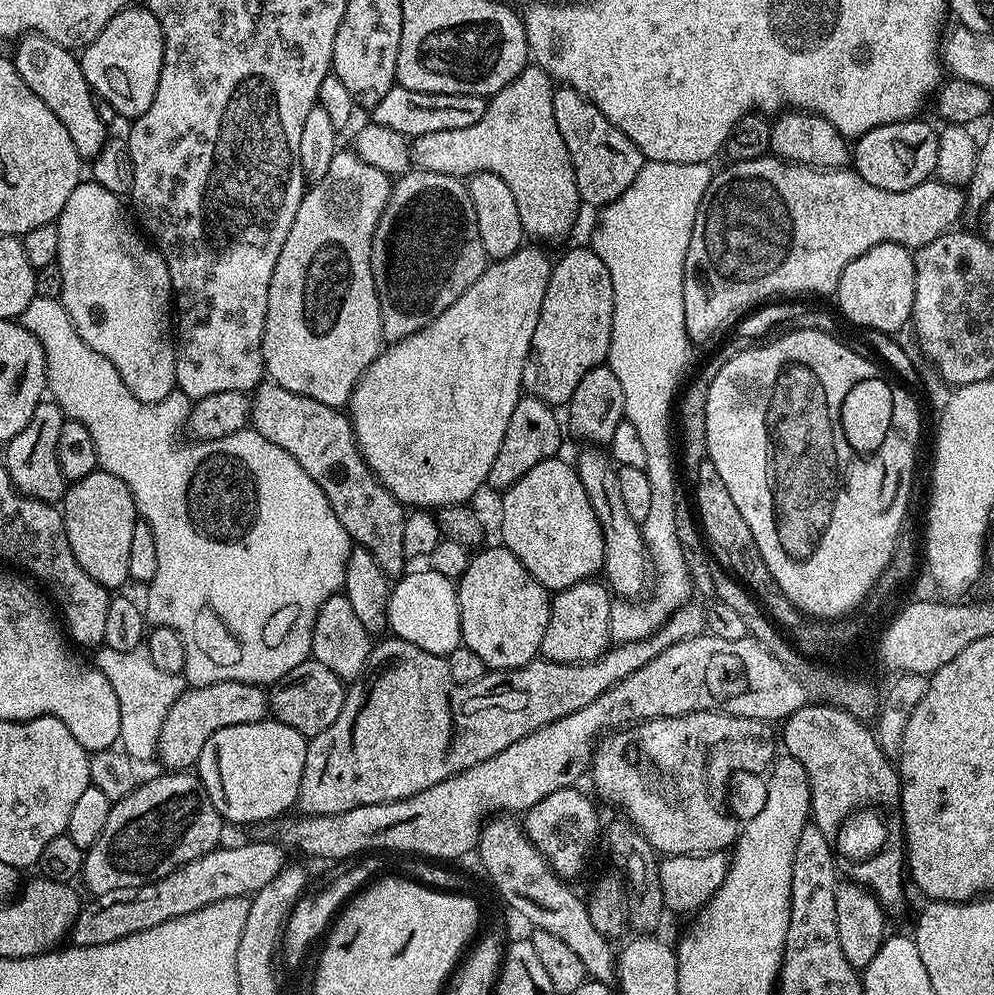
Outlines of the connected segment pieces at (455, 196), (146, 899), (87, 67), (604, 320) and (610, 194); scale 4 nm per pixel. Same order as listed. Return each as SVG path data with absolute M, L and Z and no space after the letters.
M409 170L393 183L392 192L374 230L370 266L378 294L384 340L395 342L422 330L442 310L454 306L482 275L490 261L478 234L478 218L474 214L472 195L459 176Z
M256 840L253 844L236 844L233 848L217 846L204 856L183 864L166 878L146 884L131 893L129 900L116 898L111 902L100 902L97 908L81 907L78 918L70 933L70 940L75 947L106 946L106 942L118 942L130 934L162 926L170 918L202 910L219 900L235 896L251 897L266 882L274 882L280 871L286 866L285 849L275 842Z
M146 6L124 8L106 22L98 38L83 49L79 61L93 93L99 99L110 102L117 114L129 118L146 114L146 110L150 110L150 102L154 102L154 94L158 94L158 78L162 74L162 26Z
M591 247L570 249L552 266L550 286L546 288L546 298L542 298L542 314L538 314L532 349L528 352L528 361L522 374L523 391L553 406L567 405L574 390L578 390L578 382L582 382L586 370L594 370L607 361L613 318L614 286L610 282L610 270L606 270L602 258L598 258L598 254L594 254Z
M557 87L554 91L554 118L558 122L558 130L562 130L562 138L566 142L566 150L574 166L574 178L578 186L578 194L585 205L603 206L614 202L638 178L638 170L646 163L644 155L605 118L598 106L594 106L582 94L572 88Z

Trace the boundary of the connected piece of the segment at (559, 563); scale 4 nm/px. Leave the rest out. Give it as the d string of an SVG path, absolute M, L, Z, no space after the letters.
M561 458L538 462L518 482L503 489L500 536L510 551L534 574L537 582L555 594L583 580L593 579L604 567L602 526L575 467Z

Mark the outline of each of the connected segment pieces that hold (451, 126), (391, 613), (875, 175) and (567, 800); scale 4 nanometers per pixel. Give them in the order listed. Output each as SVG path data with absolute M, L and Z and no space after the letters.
M399 86L392 88L382 102L378 102L370 110L371 123L387 126L390 130L398 130L398 134L415 138L422 134L434 134L438 130L463 130L466 126L474 126L474 122L486 114L488 100L474 94L430 94L418 90L406 90Z
M409 571L392 584L388 603L388 628L395 639L405 640L430 654L446 658L462 644L456 584L437 572L423 571Z
M924 118L878 126L866 134L855 137L850 160L854 165L854 171L866 178L870 186L878 186L878 190L891 192L910 190L910 186L918 186L933 179L938 162L939 137L939 131L935 127L932 129Z
M576 786L554 790L554 794L546 794L542 802L538 802L522 816L524 832L530 842L534 842L536 849L547 858L548 864L565 882L575 881L575 876L583 874L596 848L596 839L602 836L600 816L592 805L593 797L588 797L580 790Z

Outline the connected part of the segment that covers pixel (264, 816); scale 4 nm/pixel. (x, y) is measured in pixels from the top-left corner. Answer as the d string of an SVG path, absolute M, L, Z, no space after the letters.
M271 718L242 726L226 726L218 730L218 734L210 734L206 746L202 746L198 775L210 802L214 802L227 823L228 820L232 824L260 824L263 820L272 822L283 817L287 813L284 811L299 801L307 749L308 740L302 733Z

